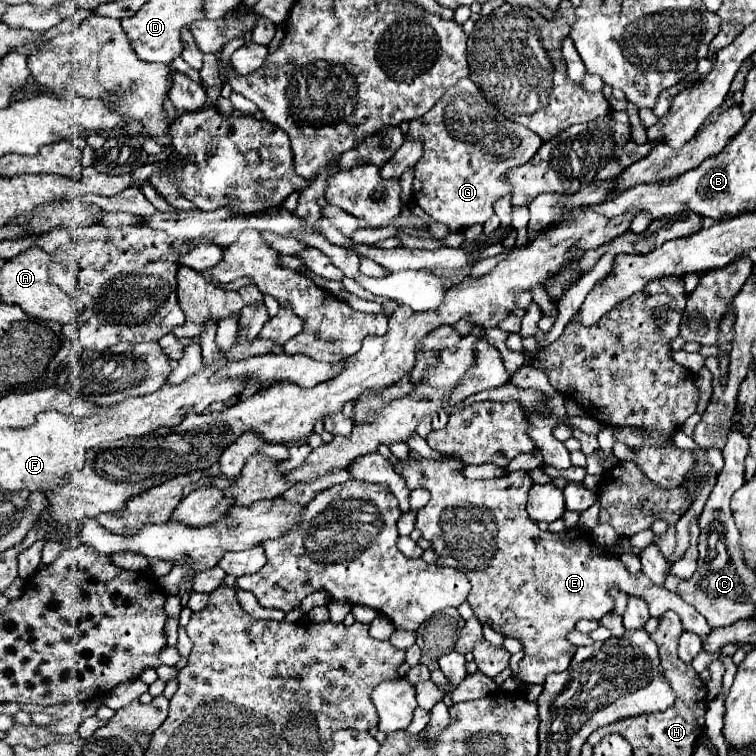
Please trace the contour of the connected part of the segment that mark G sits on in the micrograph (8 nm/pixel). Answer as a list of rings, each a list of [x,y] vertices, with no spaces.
[[[463,78],[451,86],[451,90],[447,90],[447,94],[443,94],[443,98],[427,114],[423,114],[423,118],[411,120],[409,126],[407,136],[421,138],[425,142],[425,152],[415,166],[413,198],[435,222],[447,226],[449,232],[465,232],[469,226],[477,222],[483,224],[487,218],[491,218],[493,204],[511,192],[511,186],[503,180],[503,174],[513,166],[527,164],[543,144],[535,132],[517,122],[501,118],[469,78]]]

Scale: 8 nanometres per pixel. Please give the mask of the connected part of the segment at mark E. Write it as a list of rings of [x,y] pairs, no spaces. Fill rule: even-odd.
[[[443,456],[443,460],[427,460],[427,458],[407,458],[395,464],[395,470],[407,482],[407,488],[427,488],[431,492],[429,504],[417,512],[417,528],[423,532],[433,544],[433,550],[439,554],[439,566],[451,566],[463,574],[467,574],[471,592],[467,602],[471,604],[475,616],[481,622],[491,624],[499,634],[519,638],[525,646],[525,658],[519,666],[519,678],[525,684],[543,684],[547,674],[563,672],[569,668],[569,662],[575,654],[575,646],[567,640],[567,634],[575,628],[577,620],[600,620],[603,614],[611,612],[613,600],[607,590],[611,584],[617,584],[621,592],[631,596],[641,596],[649,604],[649,614],[659,618],[663,612],[673,610],[679,614],[683,628],[693,630],[695,634],[707,638],[711,628],[705,618],[697,614],[681,596],[655,586],[643,572],[631,576],[619,558],[613,558],[609,550],[603,550],[595,544],[593,536],[581,532],[579,528],[565,530],[561,534],[553,534],[549,530],[539,530],[535,522],[531,522],[525,504],[527,490],[533,486],[533,480],[525,470],[511,472],[499,480],[469,480],[463,476],[463,460],[459,456]]]

